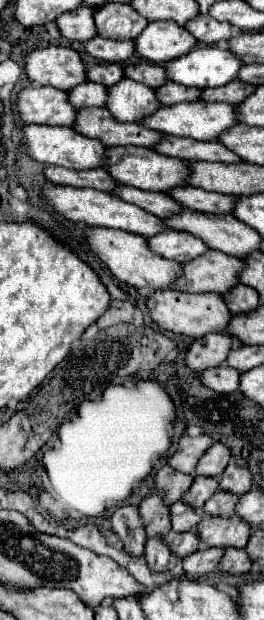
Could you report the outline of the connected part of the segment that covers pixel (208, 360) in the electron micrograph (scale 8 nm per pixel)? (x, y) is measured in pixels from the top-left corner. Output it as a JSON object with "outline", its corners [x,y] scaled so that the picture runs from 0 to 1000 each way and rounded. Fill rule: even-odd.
{"outline":[[[788,537],[780,544],[735,547],[705,566],[705,592],[727,598],[826,592],[856,582],[879,560],[909,560],[909,553],[856,537]]]}

